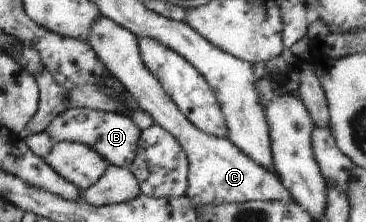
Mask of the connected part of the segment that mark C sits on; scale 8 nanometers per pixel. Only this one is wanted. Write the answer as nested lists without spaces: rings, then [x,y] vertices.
[[[100,16],[92,26],[87,42],[102,58],[110,76],[116,77],[123,84],[124,90],[133,96],[137,105],[154,119],[154,123],[167,130],[184,149],[190,164],[190,176],[187,176],[187,186],[190,188],[185,192],[188,199],[196,198],[194,202],[205,205],[246,201],[290,202],[289,189],[278,174],[258,165],[228,137],[220,138],[206,134],[189,121],[186,114],[182,113],[168,96],[158,78],[146,68],[135,34],[109,18]]]

